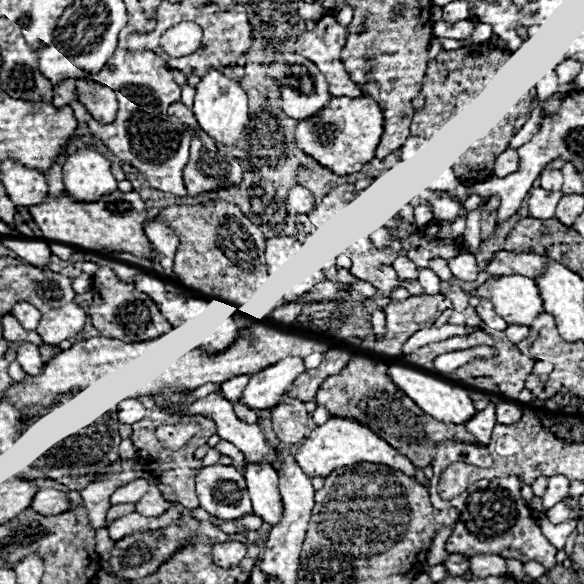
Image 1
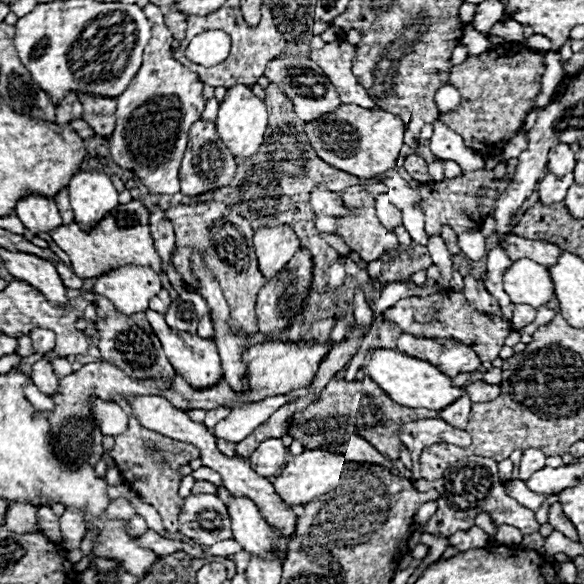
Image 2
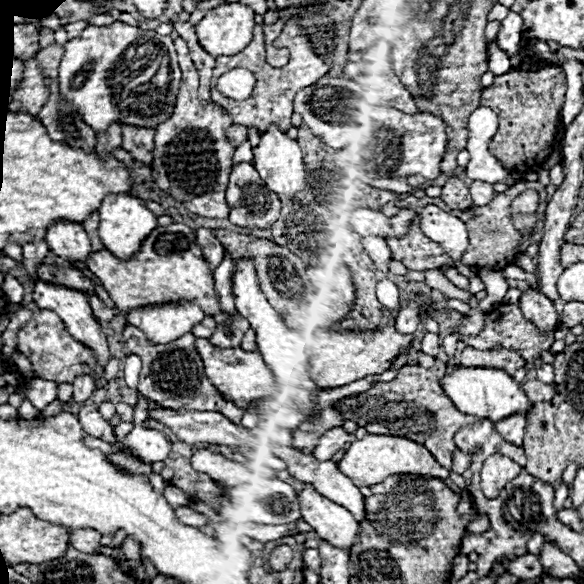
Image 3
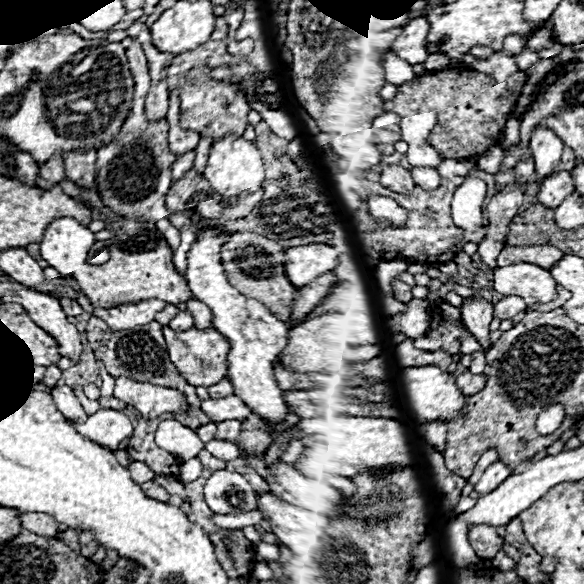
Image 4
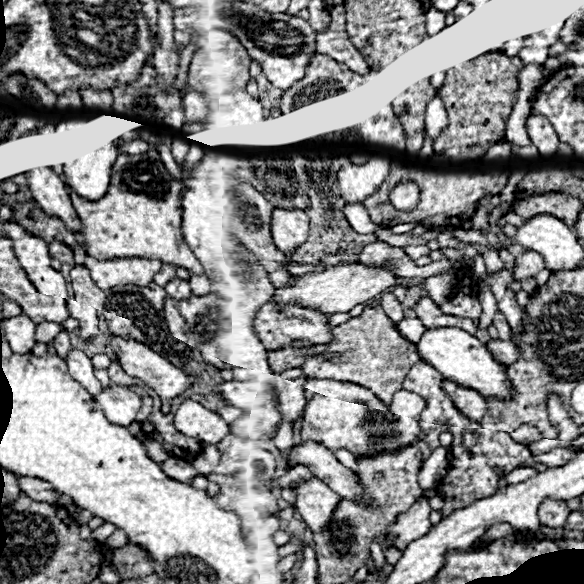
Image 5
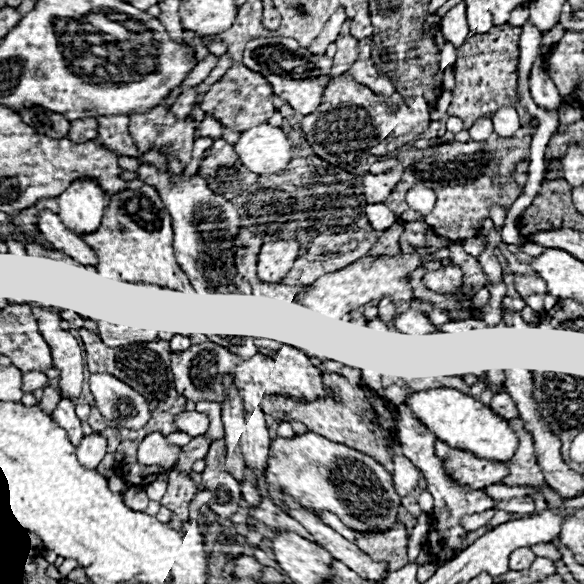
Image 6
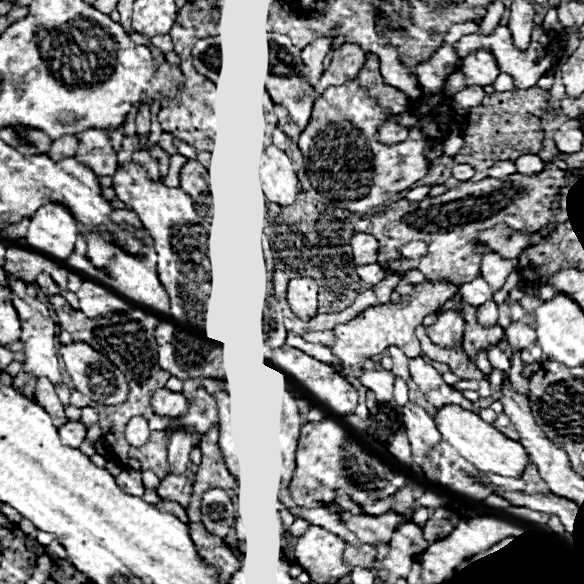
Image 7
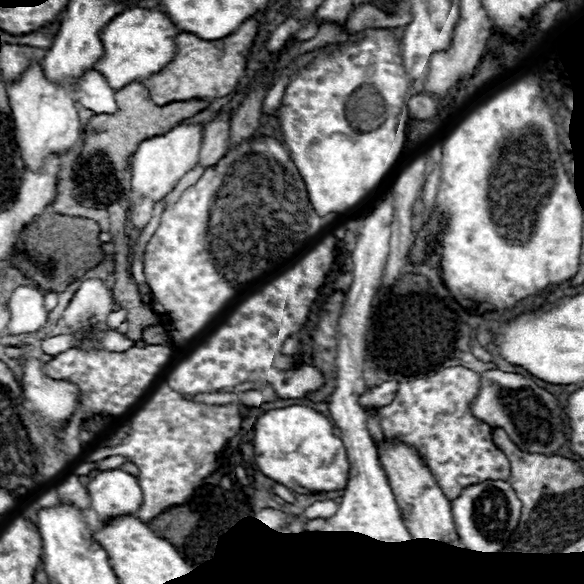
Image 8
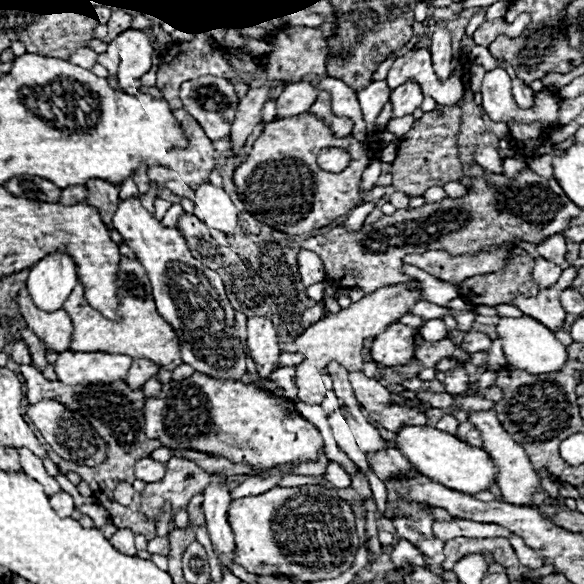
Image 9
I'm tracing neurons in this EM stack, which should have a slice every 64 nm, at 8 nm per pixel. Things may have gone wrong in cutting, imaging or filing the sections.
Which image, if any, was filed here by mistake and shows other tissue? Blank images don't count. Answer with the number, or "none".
8

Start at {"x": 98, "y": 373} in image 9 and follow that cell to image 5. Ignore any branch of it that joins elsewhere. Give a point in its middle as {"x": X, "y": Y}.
{"x": 106, "y": 274}

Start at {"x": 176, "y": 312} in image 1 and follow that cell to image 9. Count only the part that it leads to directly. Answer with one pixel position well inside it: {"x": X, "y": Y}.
{"x": 236, "y": 419}

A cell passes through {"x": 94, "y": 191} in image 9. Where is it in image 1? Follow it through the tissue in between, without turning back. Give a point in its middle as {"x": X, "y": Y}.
{"x": 100, "y": 101}

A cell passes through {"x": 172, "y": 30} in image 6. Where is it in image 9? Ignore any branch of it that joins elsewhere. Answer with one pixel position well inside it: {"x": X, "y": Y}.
{"x": 110, "y": 60}

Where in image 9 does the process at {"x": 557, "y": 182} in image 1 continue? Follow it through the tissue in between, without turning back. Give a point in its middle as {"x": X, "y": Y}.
{"x": 491, "y": 158}

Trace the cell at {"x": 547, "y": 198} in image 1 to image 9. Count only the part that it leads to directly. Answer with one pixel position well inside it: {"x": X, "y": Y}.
{"x": 554, "y": 249}

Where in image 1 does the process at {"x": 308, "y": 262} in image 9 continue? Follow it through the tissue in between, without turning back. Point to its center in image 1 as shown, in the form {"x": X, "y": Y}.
{"x": 300, "y": 199}

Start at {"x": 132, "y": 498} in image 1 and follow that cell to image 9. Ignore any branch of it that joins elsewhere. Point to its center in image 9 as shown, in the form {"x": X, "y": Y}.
{"x": 124, "y": 540}

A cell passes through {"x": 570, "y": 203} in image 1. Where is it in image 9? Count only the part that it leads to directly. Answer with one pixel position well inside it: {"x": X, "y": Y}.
{"x": 547, "y": 273}

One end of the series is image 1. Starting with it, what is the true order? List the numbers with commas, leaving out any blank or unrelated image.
1, 2, 3, 4, 5, 6, 7, 9

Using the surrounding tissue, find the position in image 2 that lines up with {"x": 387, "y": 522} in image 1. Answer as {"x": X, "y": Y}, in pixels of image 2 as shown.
{"x": 372, "y": 511}

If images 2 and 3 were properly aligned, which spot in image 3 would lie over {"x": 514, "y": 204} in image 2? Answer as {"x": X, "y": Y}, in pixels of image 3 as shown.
{"x": 560, "y": 213}

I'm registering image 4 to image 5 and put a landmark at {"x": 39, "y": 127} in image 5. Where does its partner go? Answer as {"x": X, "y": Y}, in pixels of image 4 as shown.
{"x": 22, "y": 251}

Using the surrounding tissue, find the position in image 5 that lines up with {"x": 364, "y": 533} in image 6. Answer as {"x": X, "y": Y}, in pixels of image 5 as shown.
{"x": 374, "y": 469}

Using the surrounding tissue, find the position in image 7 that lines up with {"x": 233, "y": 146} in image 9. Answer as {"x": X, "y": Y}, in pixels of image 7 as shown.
{"x": 295, "y": 111}

